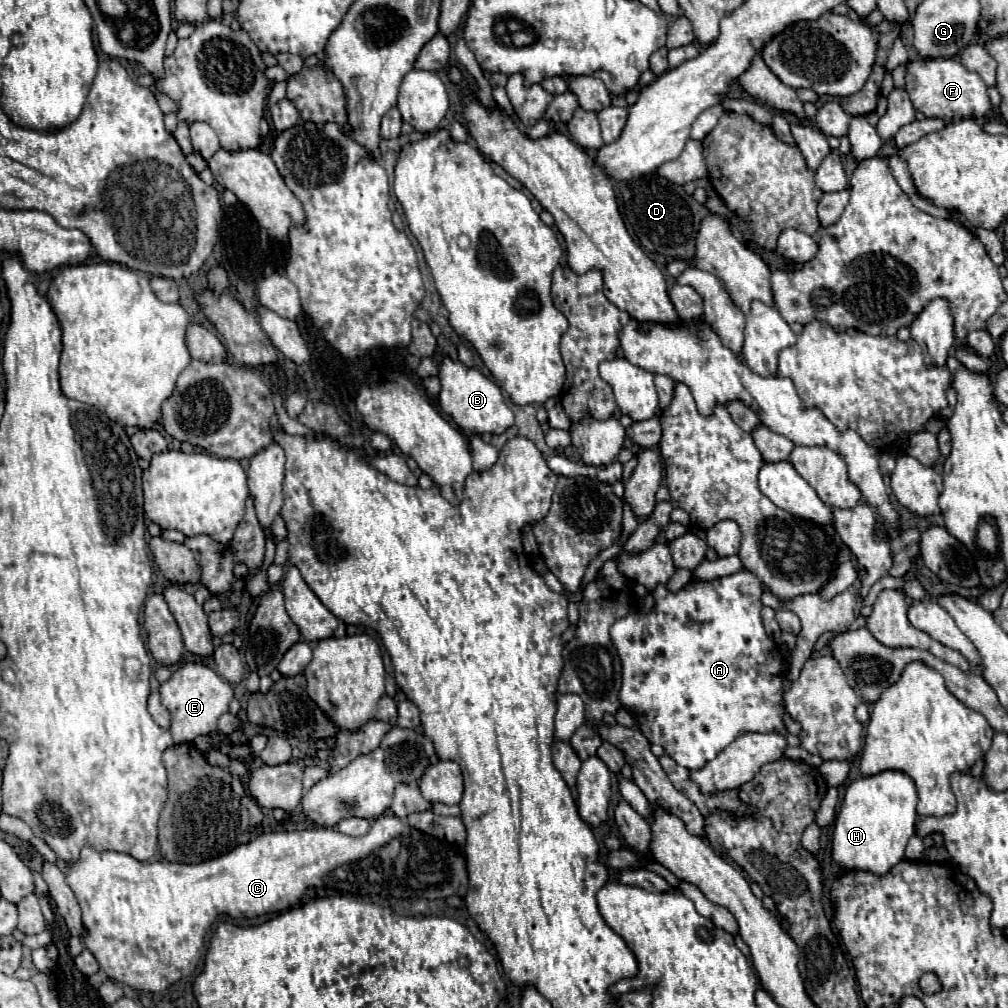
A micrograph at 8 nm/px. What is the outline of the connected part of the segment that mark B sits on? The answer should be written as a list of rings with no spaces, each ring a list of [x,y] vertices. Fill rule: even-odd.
[[[445,357],[439,369],[439,379],[441,379],[439,405],[465,433],[499,435],[513,425],[513,413],[505,405],[501,389],[497,387],[495,381],[487,379],[479,369],[469,369],[461,361],[451,361],[449,357]]]

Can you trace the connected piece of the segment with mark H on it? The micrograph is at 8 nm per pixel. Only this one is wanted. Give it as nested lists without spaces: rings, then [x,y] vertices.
[[[883,771],[871,777],[853,781],[843,797],[841,809],[835,819],[831,857],[833,861],[849,871],[869,871],[881,877],[903,855],[909,837],[915,833],[917,821],[917,789],[909,775],[901,771]]]

